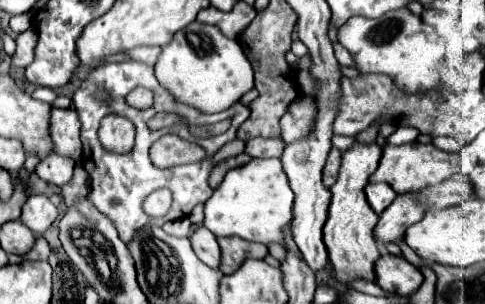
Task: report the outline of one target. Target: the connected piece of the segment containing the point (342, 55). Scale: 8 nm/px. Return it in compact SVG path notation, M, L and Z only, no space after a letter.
M334 43L334 53L336 53L336 59L342 67L356 67L356 63L352 63L354 59L350 57L350 53L340 43Z

